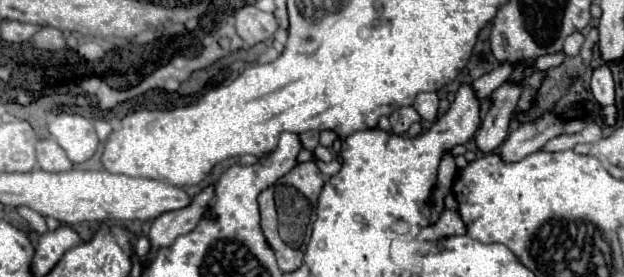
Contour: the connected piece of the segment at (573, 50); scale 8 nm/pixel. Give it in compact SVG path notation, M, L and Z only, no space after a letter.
M576 32L576 34L568 36L568 38L566 38L566 42L564 42L564 54L566 54L566 56L576 56L576 54L580 52L582 42L584 42L584 36L582 36L580 32Z

